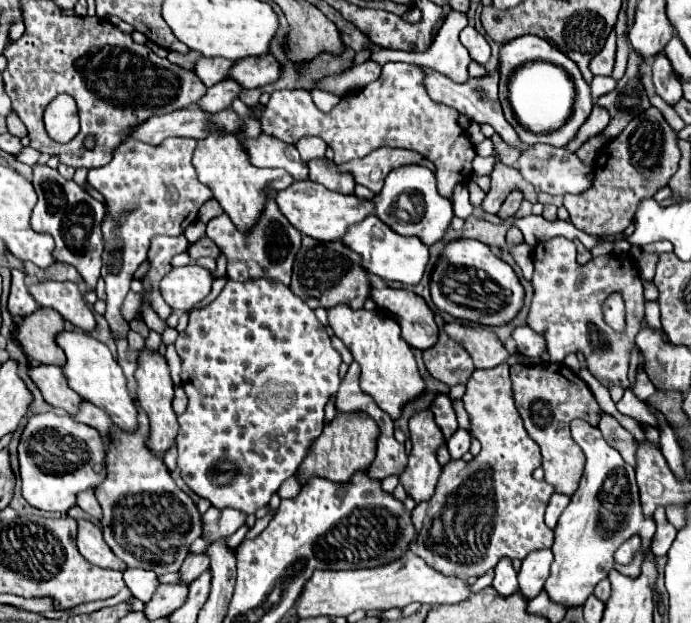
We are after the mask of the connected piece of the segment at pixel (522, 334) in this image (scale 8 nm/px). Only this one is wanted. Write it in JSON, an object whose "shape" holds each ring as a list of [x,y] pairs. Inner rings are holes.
{"shape":[[[527,325],[525,327],[517,327],[513,333],[511,333],[515,345],[517,345],[517,351],[525,357],[539,357],[543,353],[543,349],[547,347],[543,343],[543,337],[535,331],[531,331]]]}

